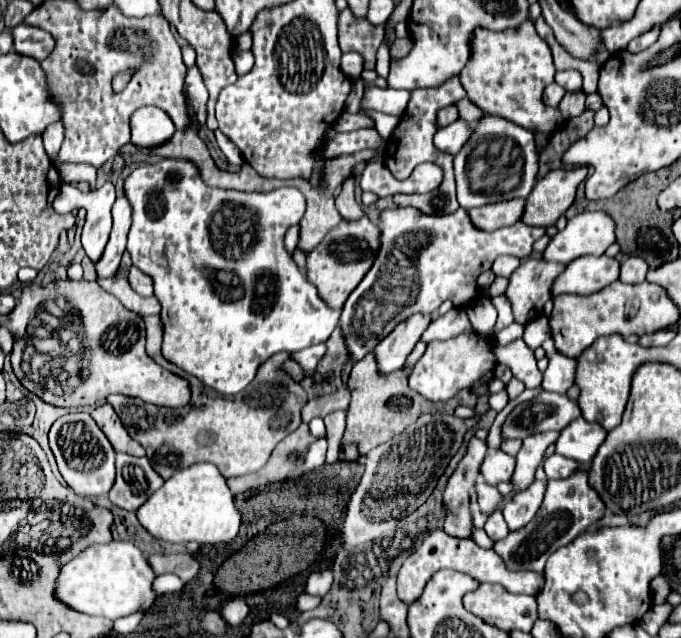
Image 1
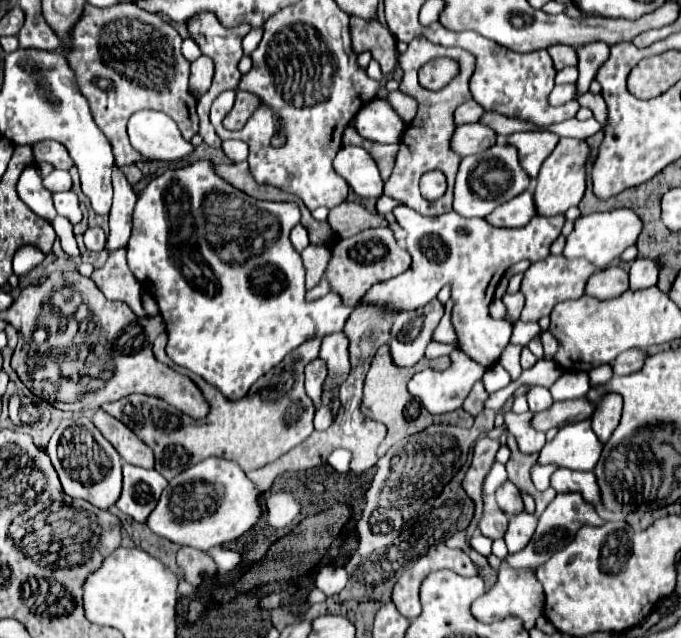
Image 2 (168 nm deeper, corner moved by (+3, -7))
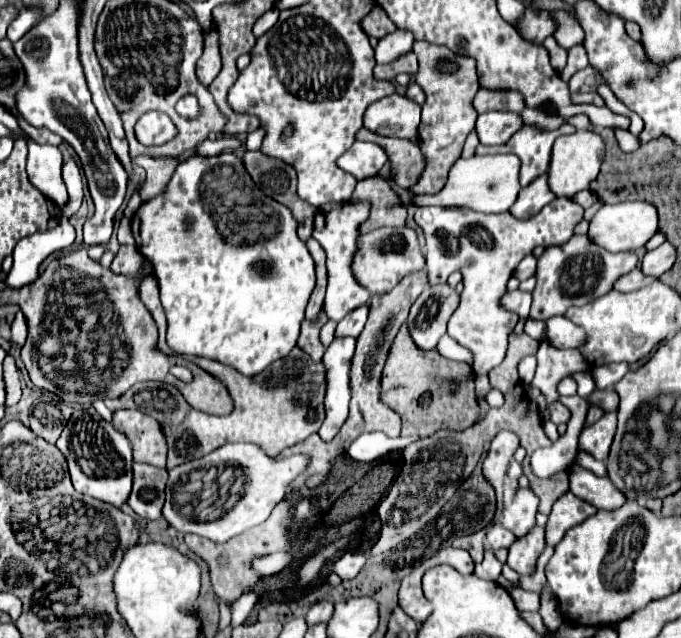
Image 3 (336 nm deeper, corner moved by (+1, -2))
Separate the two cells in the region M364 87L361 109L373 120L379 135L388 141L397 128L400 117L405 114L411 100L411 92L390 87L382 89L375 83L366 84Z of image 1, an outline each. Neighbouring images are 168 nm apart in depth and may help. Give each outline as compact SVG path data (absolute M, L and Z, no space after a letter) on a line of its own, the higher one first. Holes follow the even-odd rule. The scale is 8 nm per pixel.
M375 83L366 84L364 87L362 111L373 109L379 113L393 115L393 117L404 116L411 100L411 92L390 87L382 89Z
M373 109L365 110L364 114L373 120L374 128L377 129L379 135L386 141L391 139L393 131L395 128L397 128L397 125L401 120L399 117L393 117L393 115L379 113Z

